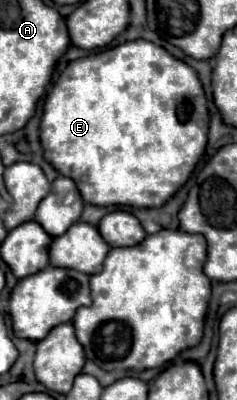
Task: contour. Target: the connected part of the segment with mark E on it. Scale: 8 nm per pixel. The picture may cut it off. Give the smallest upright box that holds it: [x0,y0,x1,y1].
[40,39,208,207]

